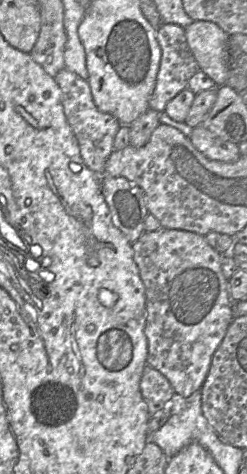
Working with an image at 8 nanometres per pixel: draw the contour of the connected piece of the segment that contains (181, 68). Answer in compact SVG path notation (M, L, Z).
M162 24L156 29L156 39L161 48L161 59L149 108L160 113L171 99L187 88L190 78L200 69L183 27Z

